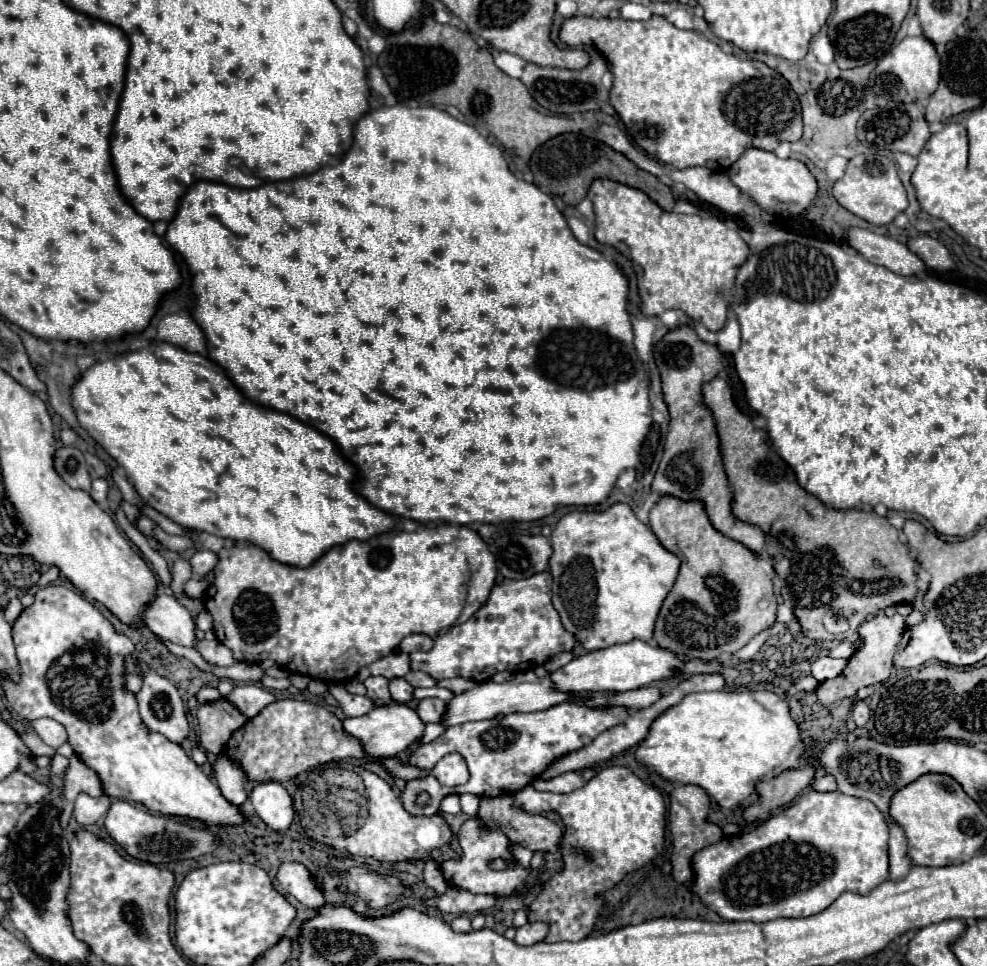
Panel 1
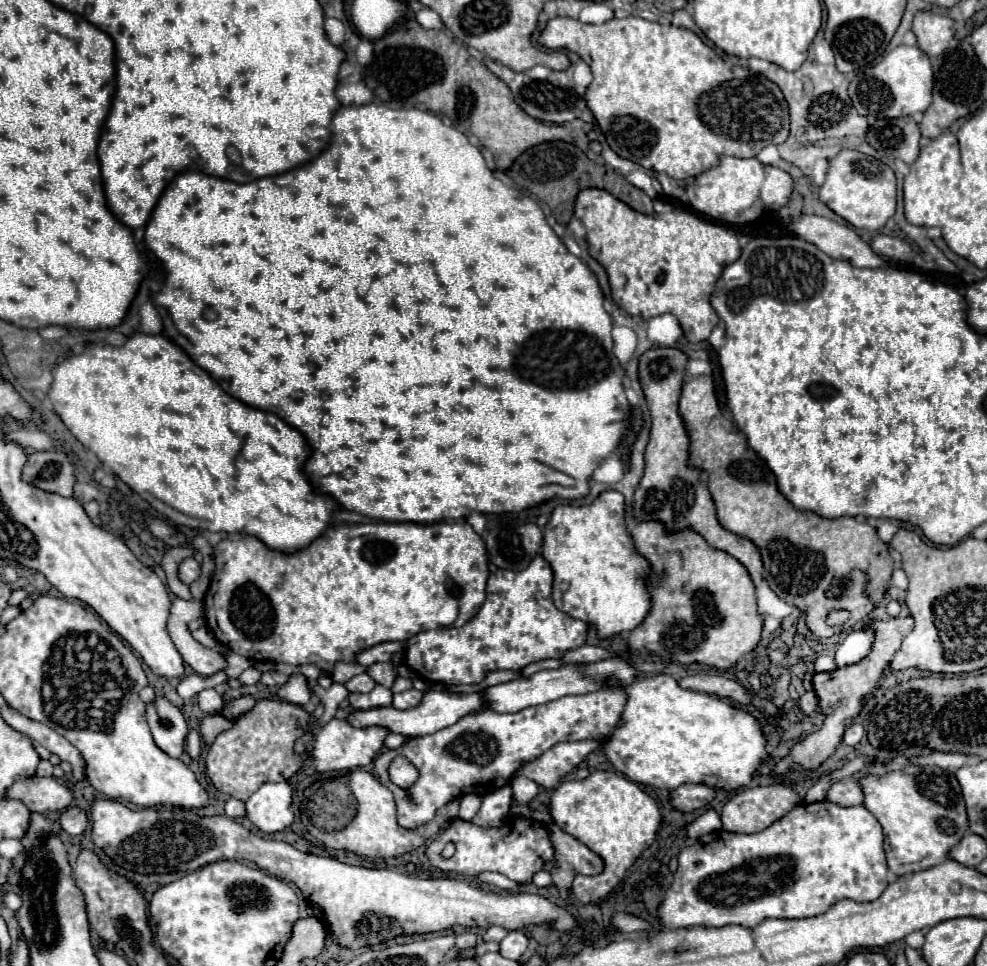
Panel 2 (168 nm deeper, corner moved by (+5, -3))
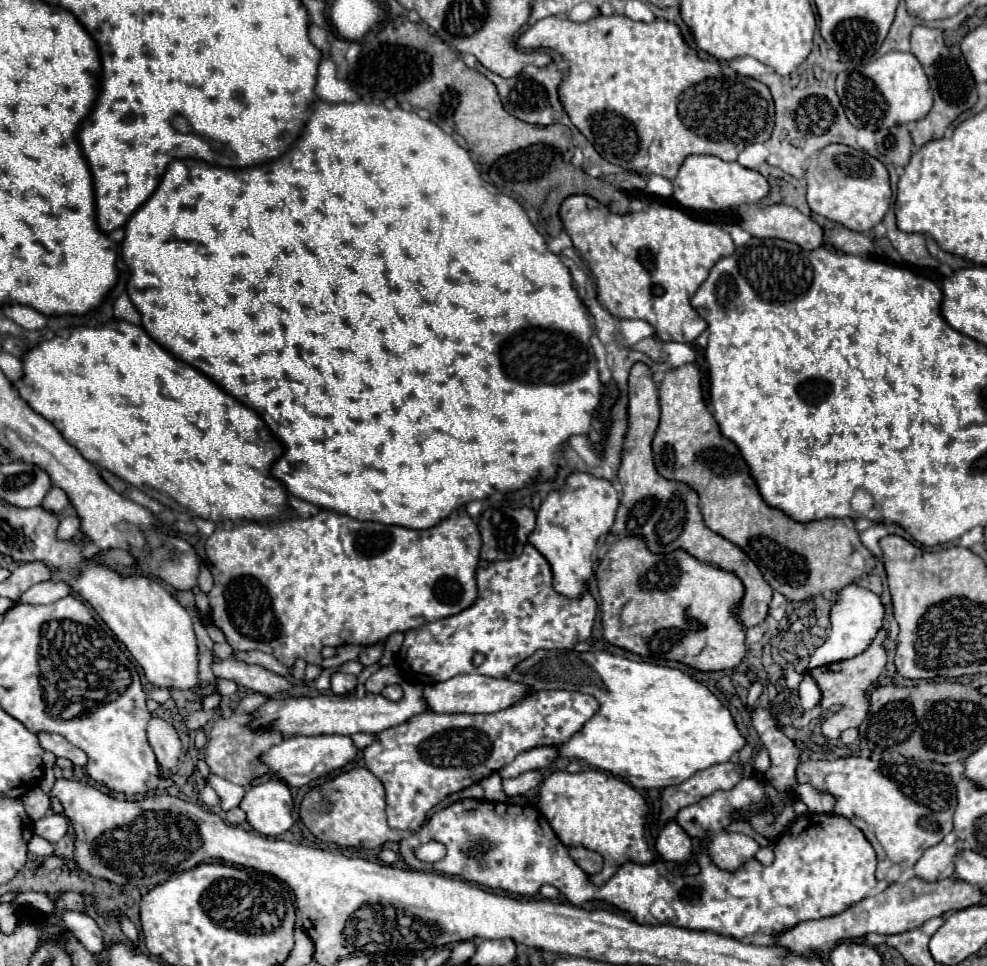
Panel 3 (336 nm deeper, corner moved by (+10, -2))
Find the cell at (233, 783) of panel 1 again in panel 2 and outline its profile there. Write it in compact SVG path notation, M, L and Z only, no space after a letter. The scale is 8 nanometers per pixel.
M228 799L226 801L226 815L228 817L244 817L246 815L246 809L244 809L244 803L242 801L238 801L238 799Z

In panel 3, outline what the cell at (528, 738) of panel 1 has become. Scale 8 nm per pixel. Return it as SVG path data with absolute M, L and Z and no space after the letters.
M555 690L529 694L513 706L491 714L423 712L375 734L375 742L363 748L363 758L385 786L389 826L419 830L425 814L445 796L481 782L509 764L519 752L537 746L561 746L581 730L597 708L599 704L589 694Z

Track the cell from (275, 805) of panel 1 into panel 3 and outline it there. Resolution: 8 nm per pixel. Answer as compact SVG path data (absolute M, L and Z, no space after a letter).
M267 780L249 788L239 806L253 830L263 836L279 836L293 826L293 798L285 782Z

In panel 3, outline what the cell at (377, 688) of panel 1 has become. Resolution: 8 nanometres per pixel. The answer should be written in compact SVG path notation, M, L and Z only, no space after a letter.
M335 672L331 676L331 690L335 694L347 694L351 690L355 690L357 686L357 676L353 674L343 674L343 672Z

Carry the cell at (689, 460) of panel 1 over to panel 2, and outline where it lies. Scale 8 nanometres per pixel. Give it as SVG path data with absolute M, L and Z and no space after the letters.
M654 347L640 357L638 373L646 401L652 411L652 431L650 443L646 447L646 471L634 493L634 515L638 521L658 519L666 525L668 531L692 527L714 549L722 549L736 557L748 569L754 585L760 585L762 559L758 547L750 539L734 535L718 523L716 507L708 491L708 475L706 471L690 465L690 437L678 411L680 393L686 379L686 363L688 355L674 347Z

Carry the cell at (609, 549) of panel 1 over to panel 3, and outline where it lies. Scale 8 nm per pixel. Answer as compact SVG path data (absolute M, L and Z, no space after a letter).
M571 472L565 486L551 490L537 510L537 526L529 534L533 544L551 564L553 586L559 594L577 598L587 590L587 580L597 564L597 550L613 526L619 496L613 484L587 472Z

